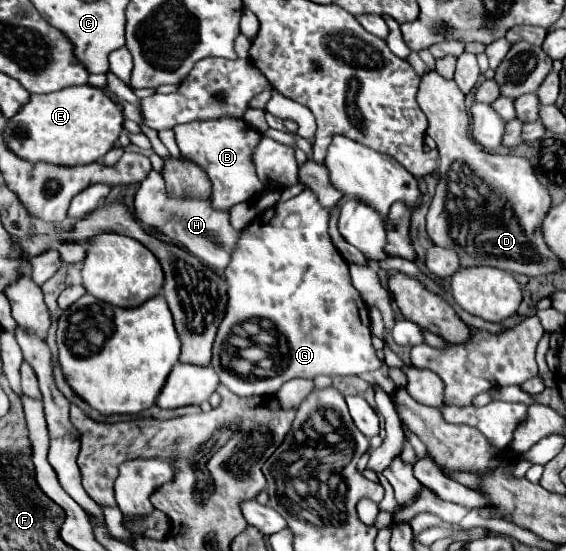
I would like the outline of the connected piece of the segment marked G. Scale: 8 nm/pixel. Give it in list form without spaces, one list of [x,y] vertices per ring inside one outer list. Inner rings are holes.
[[[304,187],[304,191],[298,193],[296,197],[288,201],[278,201],[274,207],[266,209],[242,231],[238,245],[232,253],[232,259],[224,269],[224,279],[228,283],[228,305],[212,349],[212,367],[218,373],[220,383],[226,385],[232,393],[242,397],[272,395],[274,391],[280,389],[282,383],[294,377],[314,379],[316,375],[330,375],[330,377],[362,375],[366,371],[378,369],[385,363],[376,356],[370,341],[372,333],[370,333],[368,305],[362,301],[360,293],[356,293],[350,281],[348,263],[342,259],[342,255],[330,241],[328,219],[330,219],[328,209],[320,205],[312,189]],[[248,319],[270,319],[270,323],[274,325],[274,337],[278,341],[276,347],[280,349],[280,369],[272,373],[272,377],[264,377],[264,379],[256,377],[254,381],[246,381],[222,369],[220,353],[226,337],[230,335],[234,325],[244,323]]]

